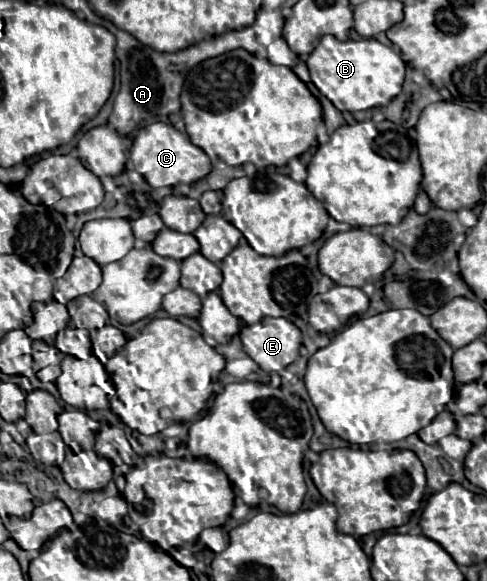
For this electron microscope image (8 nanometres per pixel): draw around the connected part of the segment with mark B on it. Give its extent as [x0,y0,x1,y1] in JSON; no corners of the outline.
[307,34,405,112]

